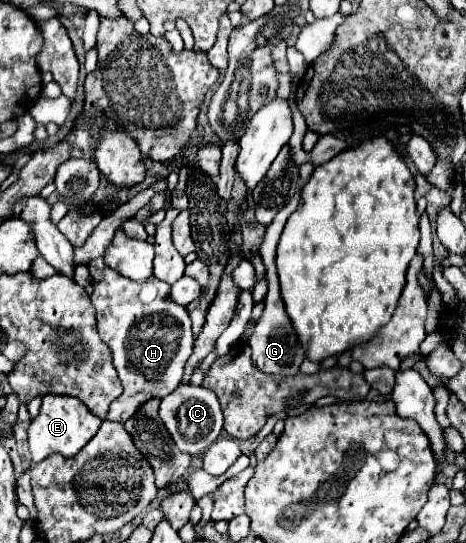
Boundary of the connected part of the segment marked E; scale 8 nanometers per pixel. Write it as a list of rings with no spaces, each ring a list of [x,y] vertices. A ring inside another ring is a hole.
[[[48,394],[42,398],[40,414],[32,420],[28,428],[28,442],[30,442],[31,464],[44,460],[52,452],[60,452],[64,458],[72,458],[78,454],[98,432],[102,420],[96,418],[78,398],[70,396],[54,396]]]

